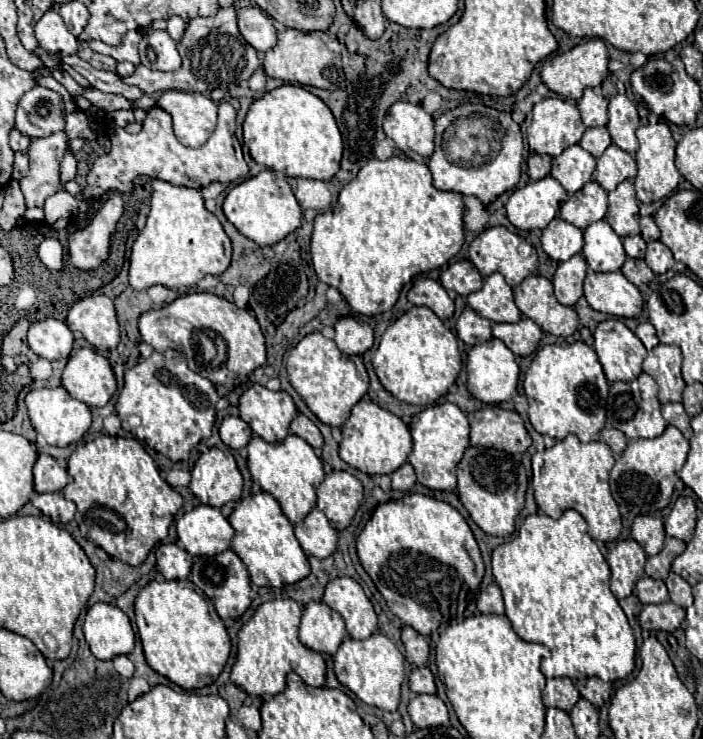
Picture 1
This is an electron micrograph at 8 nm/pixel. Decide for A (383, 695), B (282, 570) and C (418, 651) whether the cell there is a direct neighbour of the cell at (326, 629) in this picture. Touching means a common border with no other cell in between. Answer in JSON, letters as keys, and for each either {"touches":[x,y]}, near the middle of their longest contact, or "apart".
{"A":{"touches":[339,645]},"B":"apart","C":"apart"}

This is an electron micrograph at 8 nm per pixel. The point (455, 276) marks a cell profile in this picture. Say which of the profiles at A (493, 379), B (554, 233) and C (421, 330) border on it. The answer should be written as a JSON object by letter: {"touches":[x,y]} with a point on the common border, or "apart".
{"A":"apart","B":"apart","C":"apart"}

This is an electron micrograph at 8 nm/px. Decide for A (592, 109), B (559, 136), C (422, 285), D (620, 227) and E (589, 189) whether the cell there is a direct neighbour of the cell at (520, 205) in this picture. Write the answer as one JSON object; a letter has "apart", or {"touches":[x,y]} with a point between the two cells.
{"A":"apart","B":"apart","C":"apart","D":"apart","E":{"touches":[561,205]}}

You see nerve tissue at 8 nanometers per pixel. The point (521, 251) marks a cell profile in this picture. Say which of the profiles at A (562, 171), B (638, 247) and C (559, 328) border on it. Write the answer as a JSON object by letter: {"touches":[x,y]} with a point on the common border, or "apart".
{"A":"apart","B":"apart","C":{"touches":[524,280]}}

